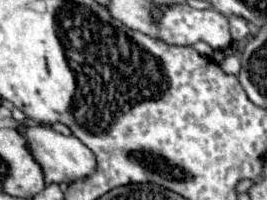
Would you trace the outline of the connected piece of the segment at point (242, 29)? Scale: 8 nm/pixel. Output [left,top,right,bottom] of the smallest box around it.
[228,17,250,43]

